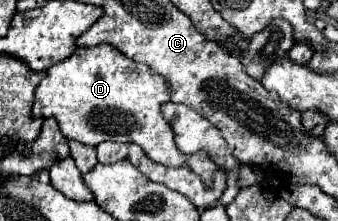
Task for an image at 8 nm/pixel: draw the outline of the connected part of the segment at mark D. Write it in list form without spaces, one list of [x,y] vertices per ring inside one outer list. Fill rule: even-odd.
[[[100,44],[78,48],[72,56],[46,70],[46,76],[36,86],[32,118],[56,118],[68,140],[80,140],[90,146],[104,140],[138,144],[154,162],[164,166],[188,164],[206,184],[210,184],[212,174],[218,168],[206,152],[182,154],[176,148],[172,128],[160,112],[160,106],[168,100],[168,84],[162,76],[152,74],[146,64],[126,58],[112,46]]]

